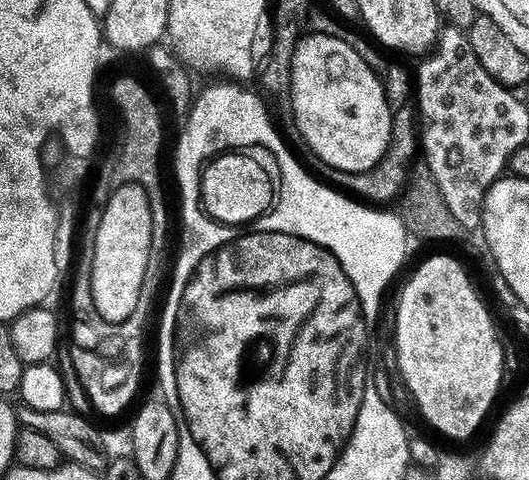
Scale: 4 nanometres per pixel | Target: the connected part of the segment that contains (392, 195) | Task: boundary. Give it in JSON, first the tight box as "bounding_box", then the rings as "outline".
{"bounding_box":[297,121,417,205],"outline":[[[403,121],[396,122],[395,136],[392,139],[391,150],[388,151],[387,157],[379,163],[375,170],[366,171],[360,175],[350,175],[341,169],[333,169],[325,161],[321,161],[321,157],[317,157],[317,153],[313,153],[311,147],[303,145],[300,148],[297,151],[300,163],[319,182],[326,183],[327,186],[344,193],[350,193],[352,196],[358,197],[371,205],[391,205],[387,203],[393,202],[399,194],[400,198],[408,190],[409,184],[412,182],[411,166],[415,163],[415,151],[417,155],[417,127],[414,127],[411,123],[403,123]]]}

